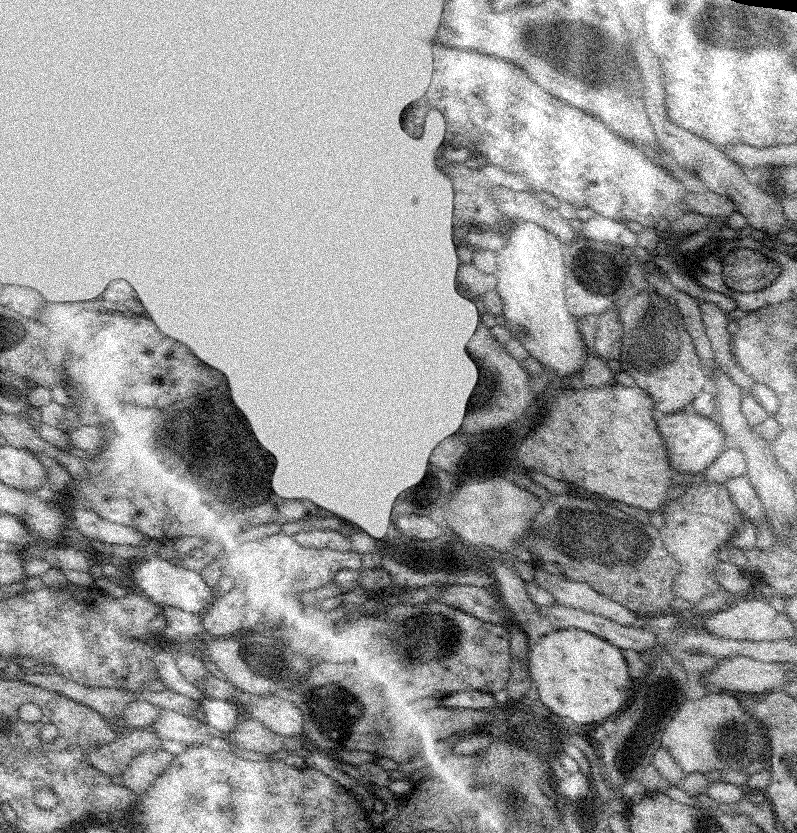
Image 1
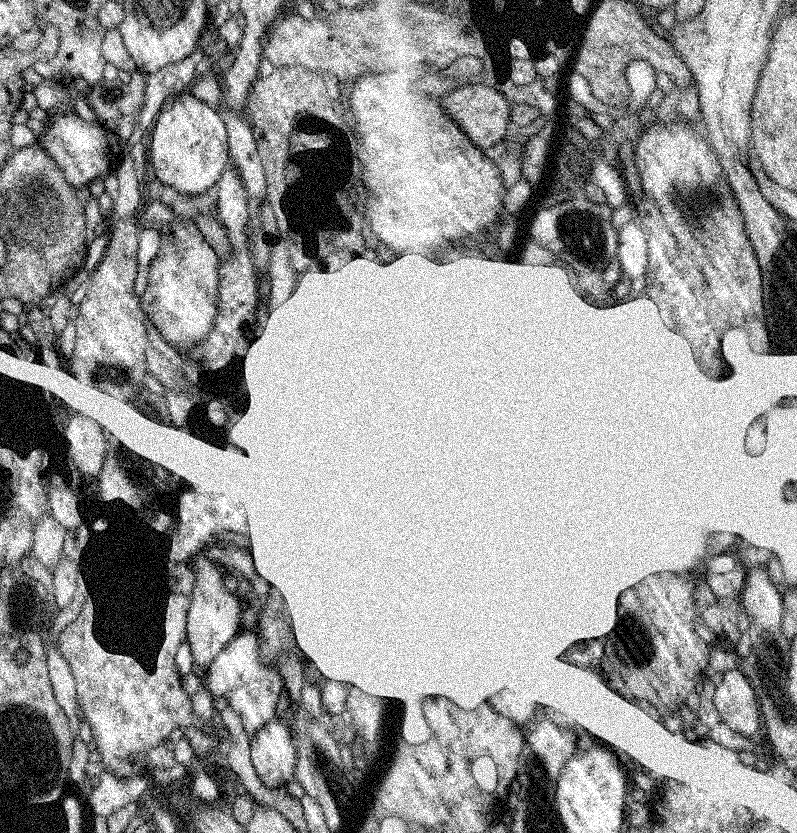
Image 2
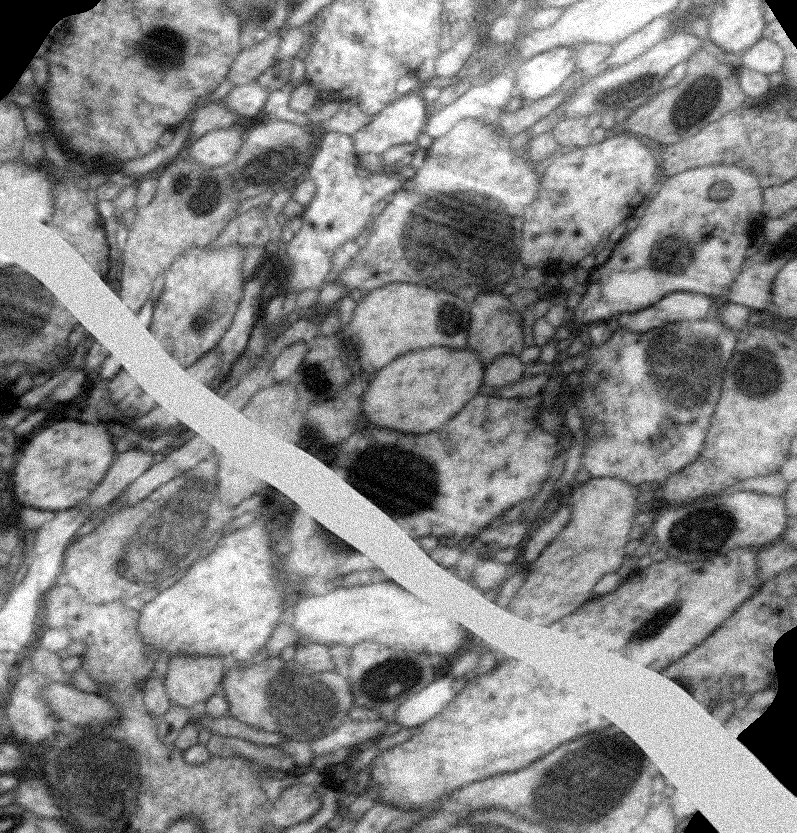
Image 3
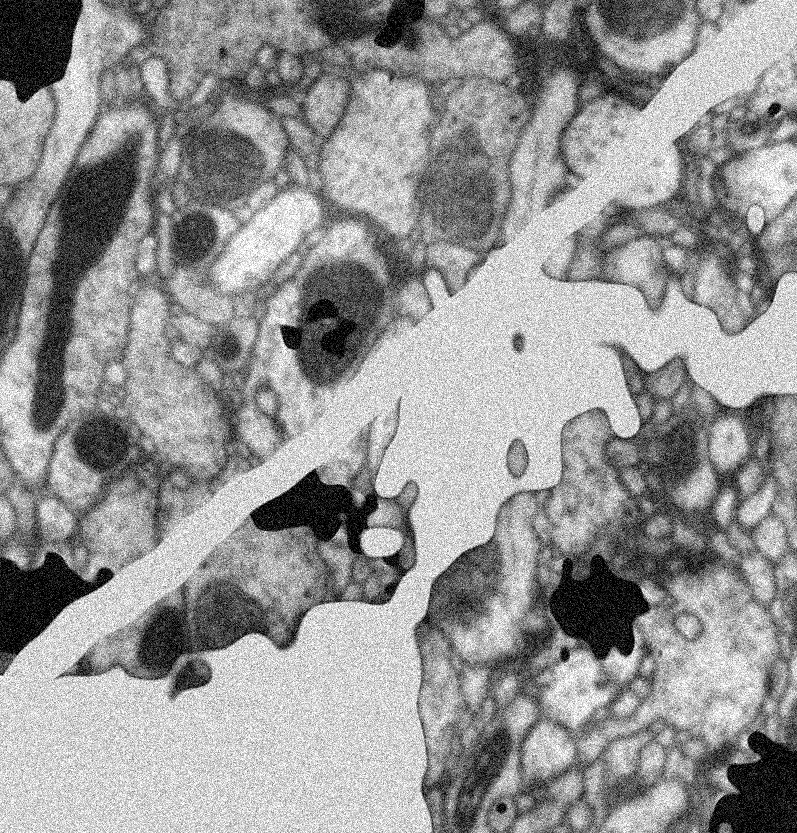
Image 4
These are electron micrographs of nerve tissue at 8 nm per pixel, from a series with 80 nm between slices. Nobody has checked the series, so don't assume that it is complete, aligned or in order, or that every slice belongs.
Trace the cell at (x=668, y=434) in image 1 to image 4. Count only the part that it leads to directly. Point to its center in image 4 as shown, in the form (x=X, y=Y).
(x=326, y=103)

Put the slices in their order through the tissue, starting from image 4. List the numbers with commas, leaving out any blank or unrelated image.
4, 2, 3, 1

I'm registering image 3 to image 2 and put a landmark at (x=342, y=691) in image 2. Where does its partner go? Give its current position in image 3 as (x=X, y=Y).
(x=540, y=165)

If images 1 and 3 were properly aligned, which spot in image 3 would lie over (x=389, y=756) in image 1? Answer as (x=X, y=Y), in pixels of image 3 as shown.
(x=144, y=210)

